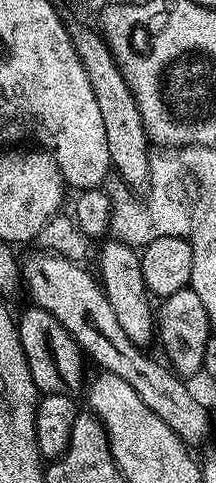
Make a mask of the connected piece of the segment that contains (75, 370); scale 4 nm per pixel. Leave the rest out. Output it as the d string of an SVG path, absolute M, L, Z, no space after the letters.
M31 305L29 309L22 315L19 313L16 321L20 344L24 348L24 356L28 360L28 372L32 372L32 380L36 384L36 388L42 394L81 395L84 383L88 378L87 363L84 361L81 348L68 332L68 328L64 328L64 324L60 324L60 320L56 320L56 316L52 316L52 312L44 312L35 305Z

